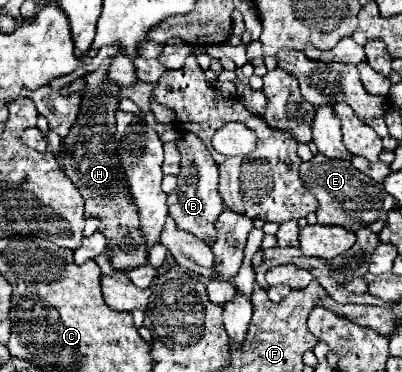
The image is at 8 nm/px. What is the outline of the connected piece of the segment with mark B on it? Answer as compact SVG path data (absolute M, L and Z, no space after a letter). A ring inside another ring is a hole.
M180 133L180 137L176 139L176 145L182 153L182 169L180 169L180 175L178 175L176 189L168 195L170 215L174 217L174 221L178 223L180 229L184 229L184 231L196 235L200 241L212 245L214 239L216 239L214 223L216 223L218 215L224 211L222 197L216 189L218 187L216 163L212 161L210 151L192 133Z

